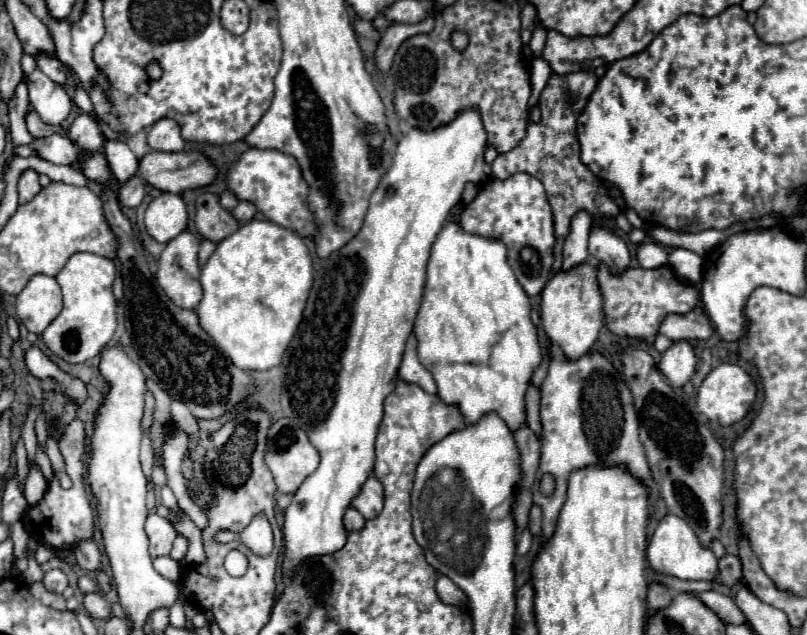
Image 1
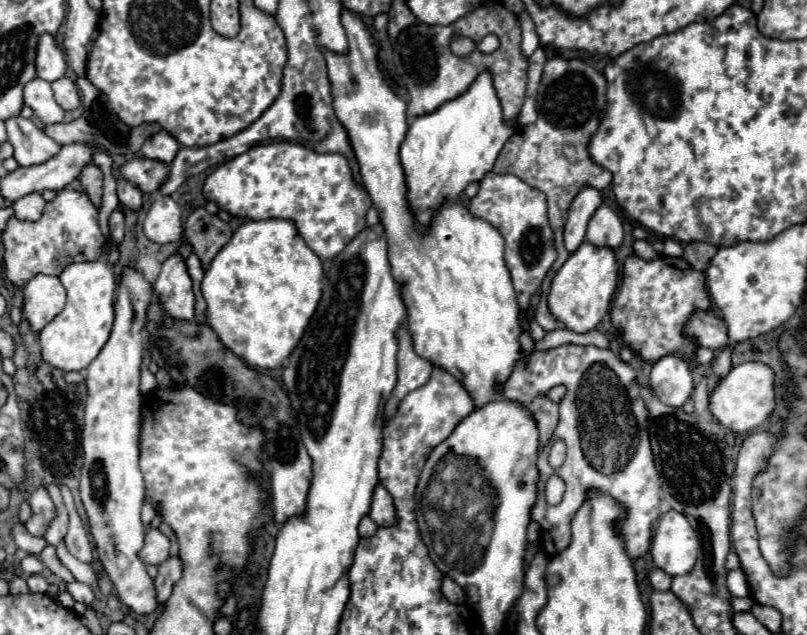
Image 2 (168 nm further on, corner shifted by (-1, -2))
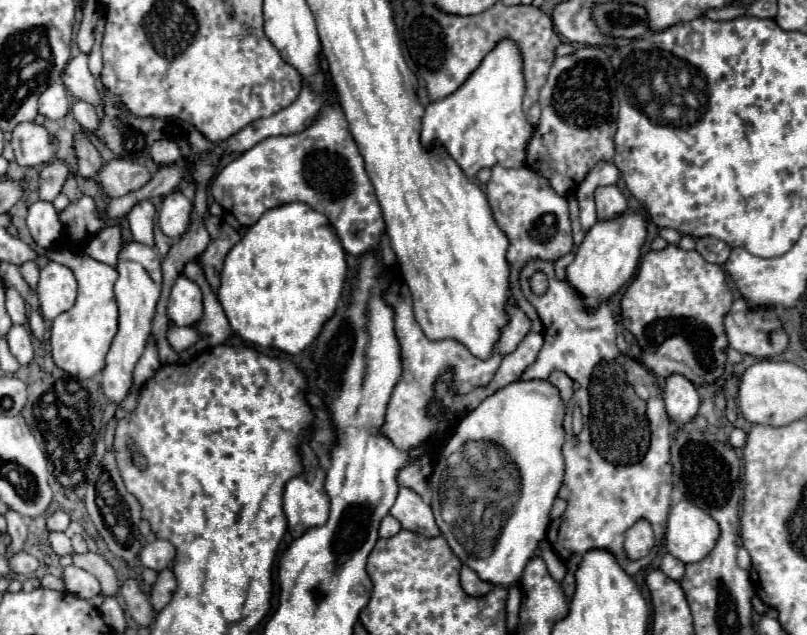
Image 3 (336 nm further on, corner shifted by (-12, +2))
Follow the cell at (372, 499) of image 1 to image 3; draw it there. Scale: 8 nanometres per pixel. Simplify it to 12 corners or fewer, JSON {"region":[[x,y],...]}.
{"region":[[400,488],[390,514],[404,530],[440,536],[430,504]]}

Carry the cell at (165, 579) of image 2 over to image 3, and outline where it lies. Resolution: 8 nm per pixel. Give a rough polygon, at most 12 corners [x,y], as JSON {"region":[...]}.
{"region":[[166,568],[150,590],[150,604],[160,612],[176,590],[176,578]]}

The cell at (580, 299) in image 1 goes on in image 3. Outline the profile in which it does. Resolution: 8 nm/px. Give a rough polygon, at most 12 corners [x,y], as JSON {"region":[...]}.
{"region":[[626,210],[584,236],[566,280],[596,308],[638,268],[646,216]]}

